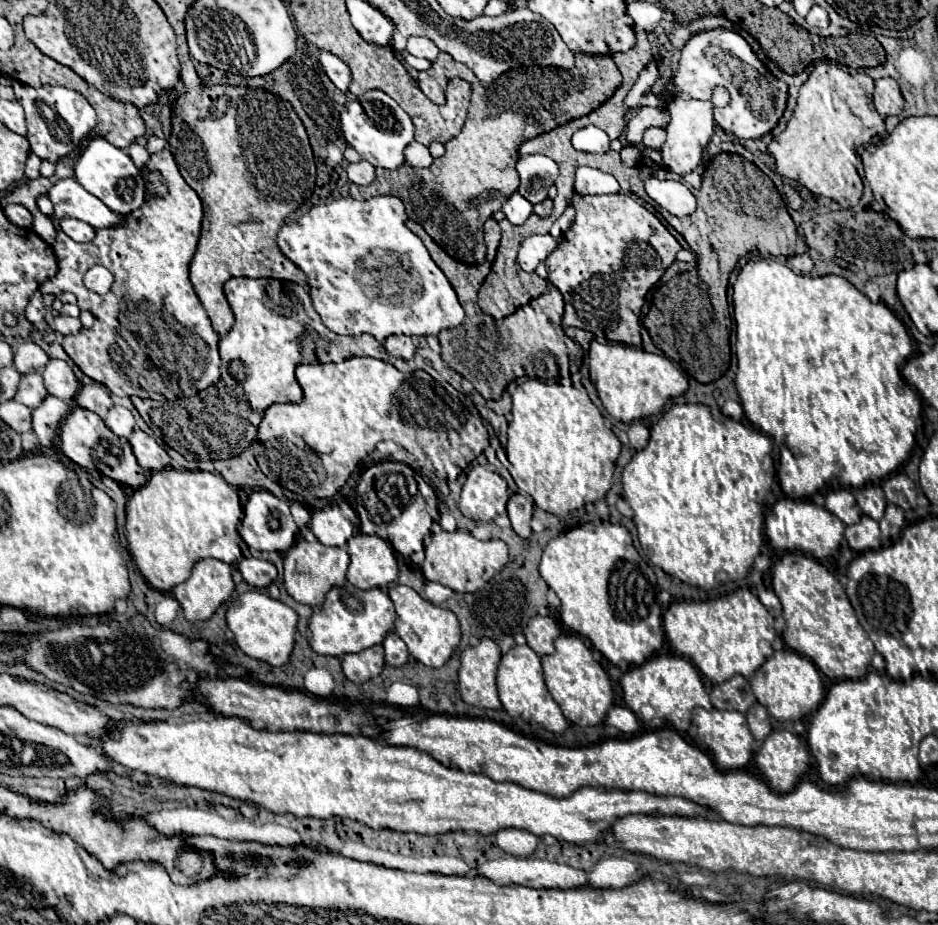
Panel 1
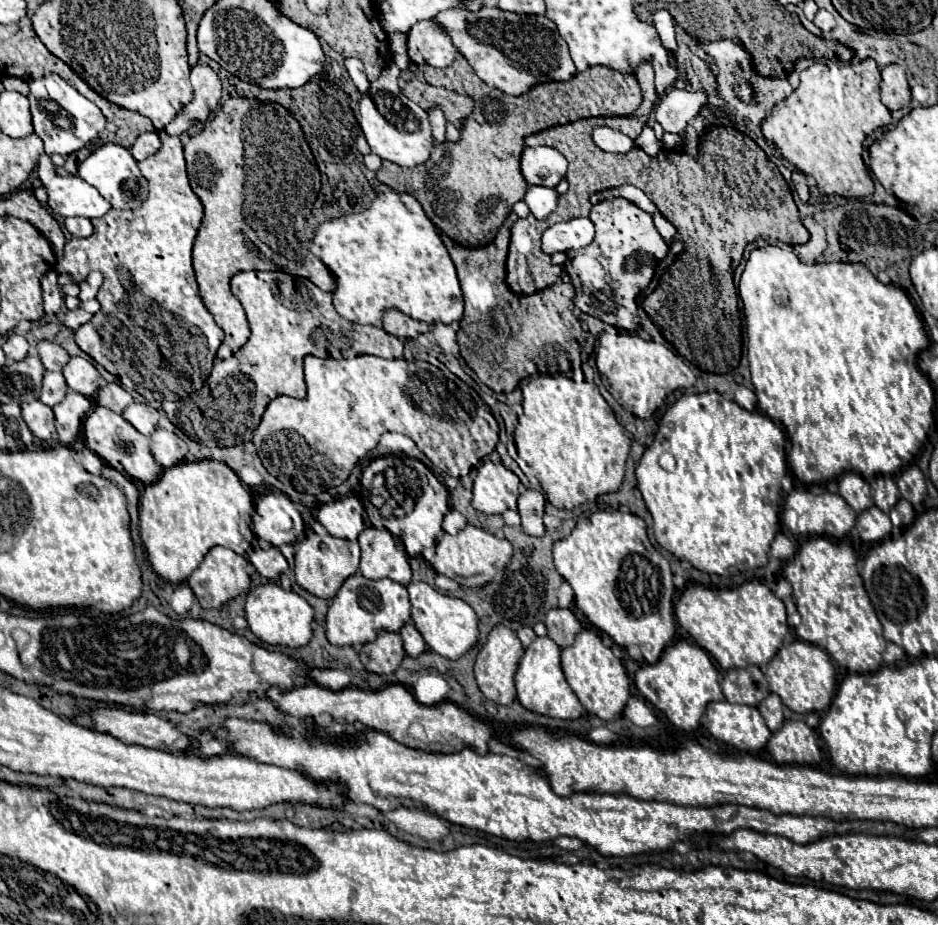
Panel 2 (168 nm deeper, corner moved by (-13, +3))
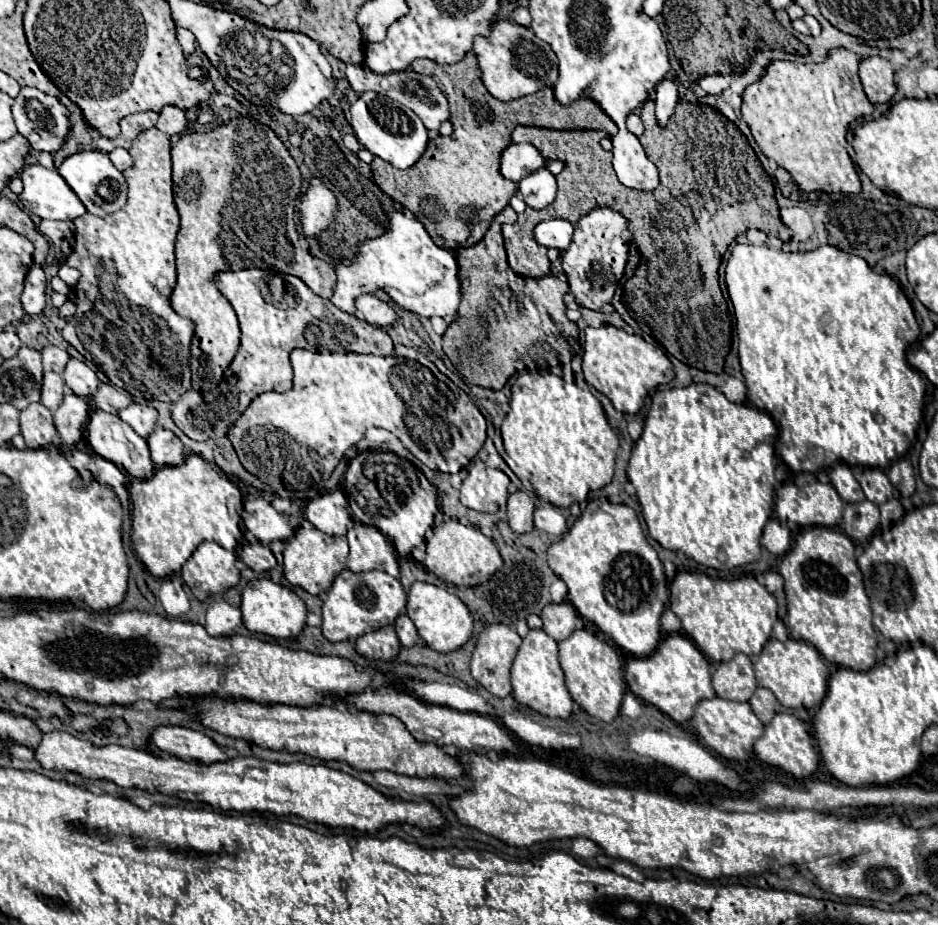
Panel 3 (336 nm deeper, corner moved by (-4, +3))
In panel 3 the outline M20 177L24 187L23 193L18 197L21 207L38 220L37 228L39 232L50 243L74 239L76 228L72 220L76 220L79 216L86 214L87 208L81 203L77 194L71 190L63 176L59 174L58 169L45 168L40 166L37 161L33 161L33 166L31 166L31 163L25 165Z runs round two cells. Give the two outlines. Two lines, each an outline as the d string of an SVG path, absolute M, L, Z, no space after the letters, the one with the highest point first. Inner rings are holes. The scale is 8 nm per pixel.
M33 161L33 166L31 166L31 163L25 165L25 168L23 168L23 171L20 173L20 177L23 182L24 190L18 198L22 209L30 213L33 218L37 220L72 221L87 213L87 208L81 203L77 194L71 190L69 184L63 179L63 176L59 174L57 168L45 168L40 166L37 161Z
M40 219L37 228L50 243L74 239L76 234L75 224L71 220Z

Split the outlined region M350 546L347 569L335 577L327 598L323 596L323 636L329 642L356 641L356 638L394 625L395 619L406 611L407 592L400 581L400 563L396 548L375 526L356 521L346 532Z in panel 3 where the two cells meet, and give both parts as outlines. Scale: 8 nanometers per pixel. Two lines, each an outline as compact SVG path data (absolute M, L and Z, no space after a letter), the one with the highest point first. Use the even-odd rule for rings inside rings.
M356 521L346 532L350 546L347 569L361 573L379 570L400 579L400 563L396 548L375 526Z
M346 569L335 577L327 598L323 596L323 636L329 642L356 641L356 638L394 625L395 619L406 611L407 592L403 589L400 579L387 572L372 570L355 573Z

